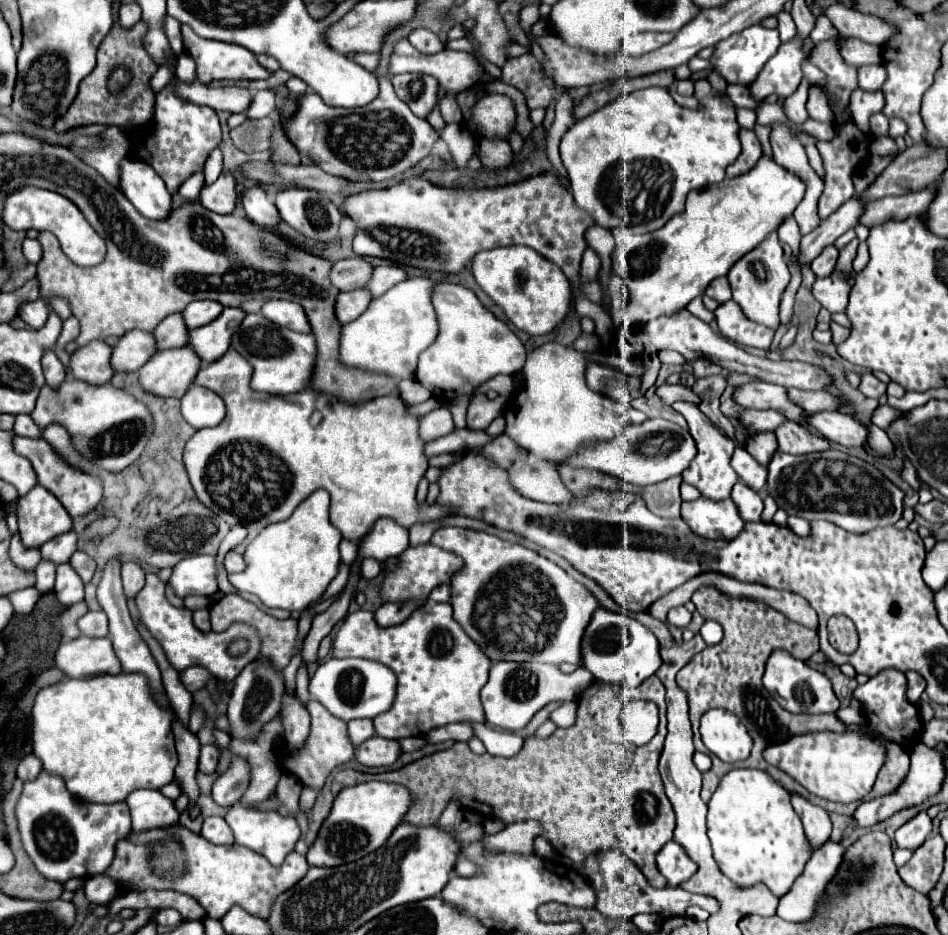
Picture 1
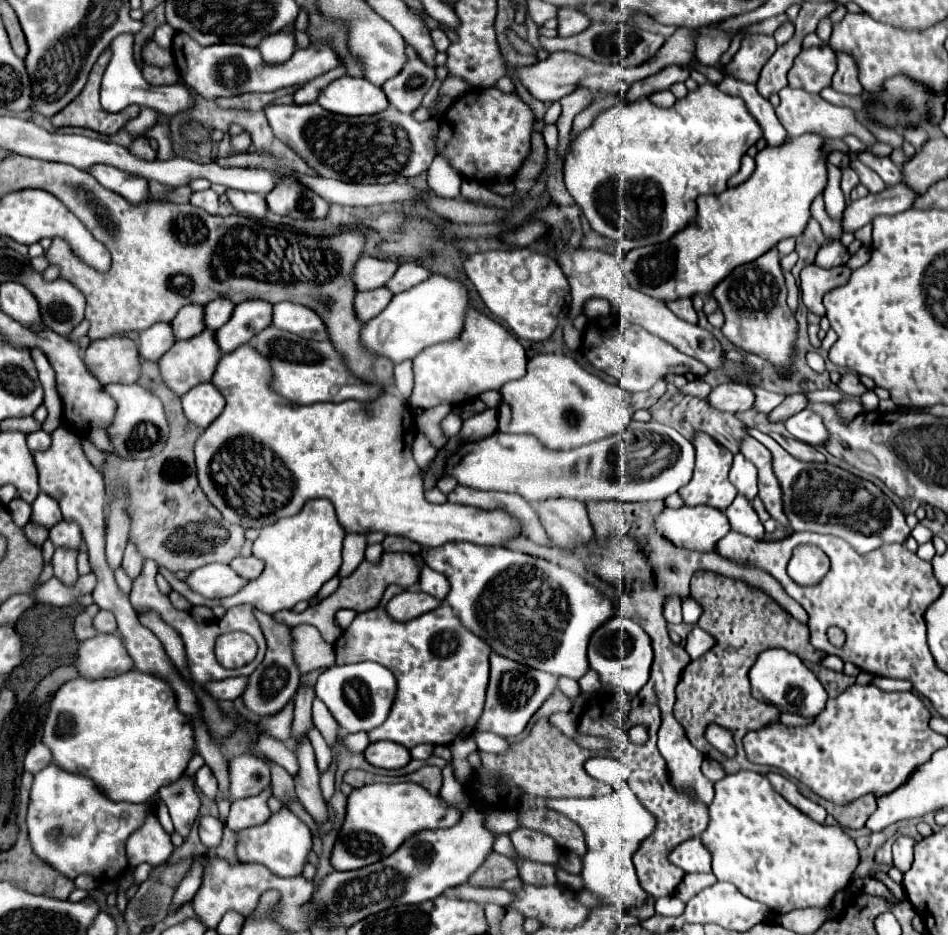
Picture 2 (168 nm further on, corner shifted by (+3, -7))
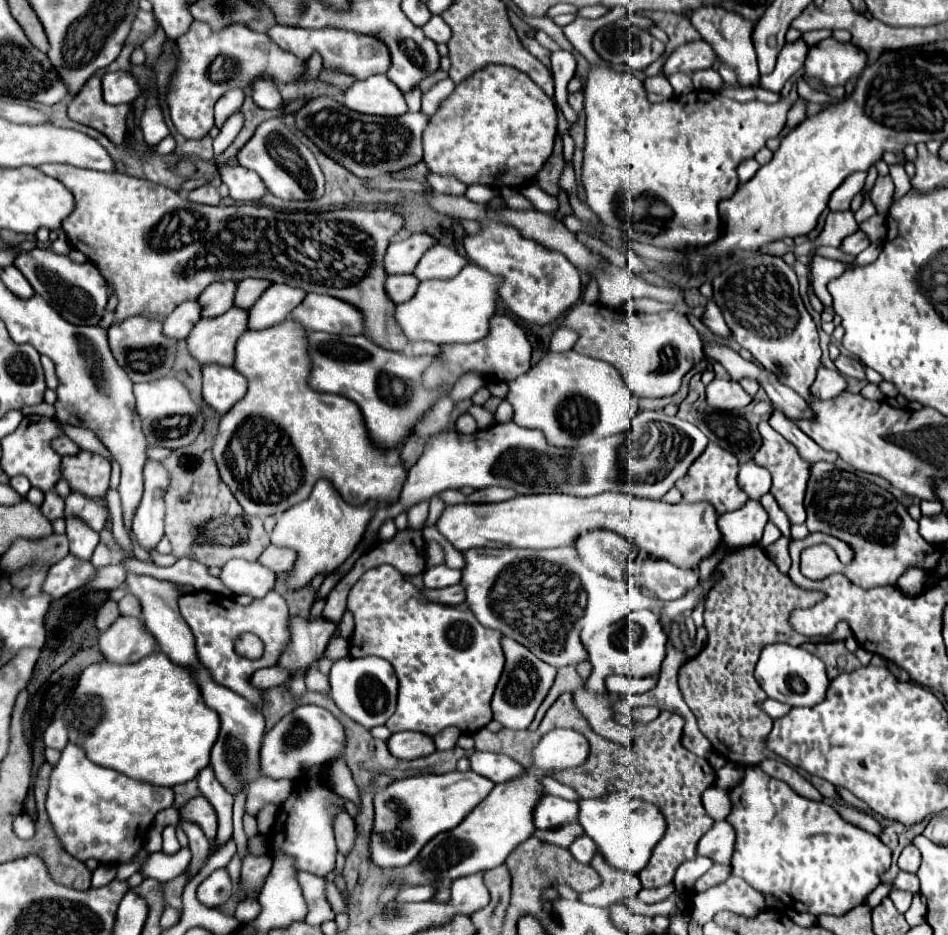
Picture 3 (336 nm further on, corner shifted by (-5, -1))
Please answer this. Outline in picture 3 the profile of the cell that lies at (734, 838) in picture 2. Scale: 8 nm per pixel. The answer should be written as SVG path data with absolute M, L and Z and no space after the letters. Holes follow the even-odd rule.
M759 766L745 768L745 778L729 792L729 796L733 810L727 820L737 832L735 854L731 860L733 876L743 878L755 890L775 894L791 910L809 912L813 916L843 916L867 900L867 896L879 886L881 874L891 866L891 848L875 834L845 822L829 804L813 802L795 794L785 782L767 776Z

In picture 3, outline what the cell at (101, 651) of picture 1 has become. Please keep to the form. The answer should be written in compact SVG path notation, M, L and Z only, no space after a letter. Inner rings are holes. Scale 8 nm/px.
M119 616L109 630L99 638L99 648L109 662L129 664L139 662L155 650L155 636L149 634L141 618Z

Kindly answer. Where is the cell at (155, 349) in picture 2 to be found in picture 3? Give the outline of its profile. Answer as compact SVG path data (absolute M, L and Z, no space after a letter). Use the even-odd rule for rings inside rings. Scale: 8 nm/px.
M191 300L191 302L183 302L175 308L175 312L171 312L167 318L165 318L165 324L163 324L163 332L169 336L169 338L187 338L187 334L191 332L191 328L201 320L201 308L197 304L197 300Z

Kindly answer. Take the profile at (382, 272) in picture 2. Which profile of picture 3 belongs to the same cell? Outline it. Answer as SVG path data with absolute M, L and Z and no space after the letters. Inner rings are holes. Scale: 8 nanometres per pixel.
M411 234L407 238L391 242L385 254L387 274L411 274L419 258L435 244L437 238L431 234Z

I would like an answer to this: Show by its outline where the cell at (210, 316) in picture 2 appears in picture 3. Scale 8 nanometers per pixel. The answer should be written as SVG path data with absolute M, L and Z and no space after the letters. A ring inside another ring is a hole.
M247 278L247 280L239 282L237 294L235 294L235 306L241 306L241 308L249 310L253 306L253 302L257 302L259 296L269 286L271 286L271 282L259 282L259 278Z

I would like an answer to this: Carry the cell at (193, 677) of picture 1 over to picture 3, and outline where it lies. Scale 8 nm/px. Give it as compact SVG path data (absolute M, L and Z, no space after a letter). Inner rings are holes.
M271 666L271 668L257 670L253 674L253 678L251 678L251 684L257 686L257 688L261 688L261 690L269 690L269 688L285 684L289 678L291 678L289 670L283 670L281 666Z

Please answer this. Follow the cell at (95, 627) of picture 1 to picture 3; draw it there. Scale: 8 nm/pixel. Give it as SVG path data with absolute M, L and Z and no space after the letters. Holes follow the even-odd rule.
M127 594L123 600L119 600L119 610L123 616L141 616L139 600L133 594Z

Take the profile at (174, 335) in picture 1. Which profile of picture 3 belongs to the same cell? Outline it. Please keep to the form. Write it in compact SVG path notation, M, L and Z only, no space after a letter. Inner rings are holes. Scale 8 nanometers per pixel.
M213 282L203 290L199 296L199 304L203 306L203 318L213 318L225 314L229 308L233 308L235 298L235 286L237 282Z

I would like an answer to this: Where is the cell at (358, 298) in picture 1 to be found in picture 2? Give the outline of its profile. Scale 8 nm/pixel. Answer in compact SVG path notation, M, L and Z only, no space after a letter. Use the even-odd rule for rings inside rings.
M377 288L377 290L367 290L367 292L357 292L355 296L355 314L359 316L361 322L367 322L375 318L391 300L391 292L387 288Z

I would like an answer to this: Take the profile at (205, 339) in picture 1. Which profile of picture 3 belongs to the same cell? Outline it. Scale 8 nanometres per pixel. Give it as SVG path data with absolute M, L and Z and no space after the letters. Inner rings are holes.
M283 284L269 286L265 294L249 310L249 328L263 330L287 320L293 308L299 306L305 296L307 292L295 290L295 286L283 286Z

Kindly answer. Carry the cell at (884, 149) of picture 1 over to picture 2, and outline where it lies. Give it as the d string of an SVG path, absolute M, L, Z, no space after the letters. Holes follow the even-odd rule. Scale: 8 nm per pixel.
M869 150L867 152L863 152L863 154L859 154L859 160L861 162L865 162L869 168L873 168L885 182L887 182L887 186L895 186L895 184L899 184L899 166L889 158L889 156L875 156L875 154L871 154Z

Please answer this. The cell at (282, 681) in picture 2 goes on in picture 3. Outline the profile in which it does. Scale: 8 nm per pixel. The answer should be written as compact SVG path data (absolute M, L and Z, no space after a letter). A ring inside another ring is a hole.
M291 618L291 646L283 652L279 666L289 668L291 672L311 666L311 662L325 652L327 642L335 634L335 630L337 624L331 624L325 618Z

